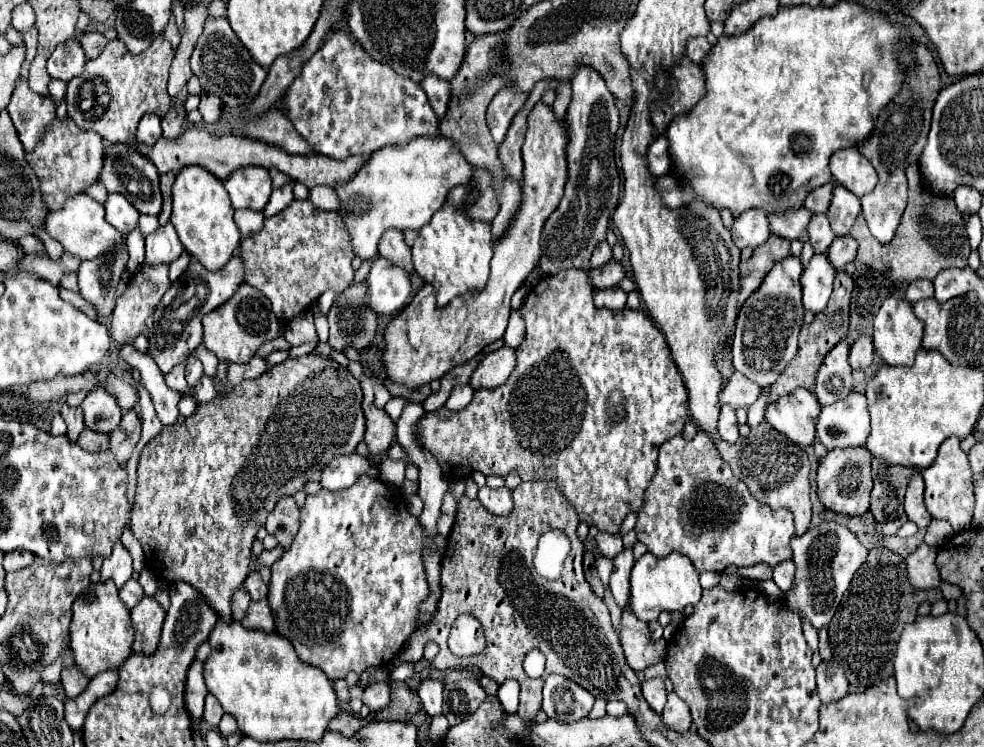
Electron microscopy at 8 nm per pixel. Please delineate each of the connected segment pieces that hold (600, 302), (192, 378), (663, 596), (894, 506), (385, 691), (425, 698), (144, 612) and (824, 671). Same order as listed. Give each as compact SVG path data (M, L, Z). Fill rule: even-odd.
M600 288L594 292L594 304L598 308L622 310L626 306L626 294L620 288Z
M190 354L188 360L186 360L186 380L188 380L188 384L196 386L196 382L202 378L202 374L204 374L202 362L194 354Z
M644 554L634 562L630 576L630 610L644 622L652 622L660 612L682 612L686 606L696 606L702 598L702 588L698 582L698 574L682 554L668 554L666 558L658 558L654 554Z
M872 460L874 488L870 496L870 512L876 522L898 520L904 514L904 486L908 484L908 474L912 468L904 466L884 466L884 462Z
M374 682L374 684L370 684L364 690L364 694L362 694L362 702L372 712L386 708L388 702L390 702L390 686L388 686L388 682Z
M424 680L418 694L422 700L422 706L426 712L430 712L430 716L440 716L442 714L442 682L438 680Z
M144 596L144 600L132 608L132 626L136 630L134 650L140 654L154 654L160 642L160 632L164 624L164 610L152 596Z
M820 662L816 666L816 684L818 684L818 696L826 702L836 702L848 694L848 680L844 676L844 670L838 662Z

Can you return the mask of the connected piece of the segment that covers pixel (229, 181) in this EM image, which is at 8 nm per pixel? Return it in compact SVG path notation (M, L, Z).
M244 166L234 170L226 180L224 186L230 194L234 208L250 208L250 210L264 210L272 182L266 168L260 166Z

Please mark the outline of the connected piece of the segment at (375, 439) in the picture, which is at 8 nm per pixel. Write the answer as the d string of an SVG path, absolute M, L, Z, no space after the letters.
M364 370L362 380L360 380L362 392L364 392L364 400L362 400L362 408L364 408L364 416L366 416L366 436L364 442L370 448L370 460L376 460L380 454L384 454L388 450L388 446L394 442L396 438L396 428L390 422L388 414L380 408L376 408L374 404L374 384L372 384L372 376Z

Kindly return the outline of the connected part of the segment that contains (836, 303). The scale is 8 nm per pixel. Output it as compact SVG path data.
M838 272L836 280L834 280L834 292L830 296L830 302L824 310L824 314L820 316L820 320L814 320L814 324L804 326L800 330L800 340L798 340L798 354L794 356L794 360L784 368L784 372L780 374L780 378L772 384L770 388L770 402L774 402L774 398L790 394L796 388L812 388L814 386L814 378L816 372L824 360L824 356L836 346L836 342L840 338L846 336L848 330L848 306L850 306L850 296L852 296L852 288L854 282L846 272Z

